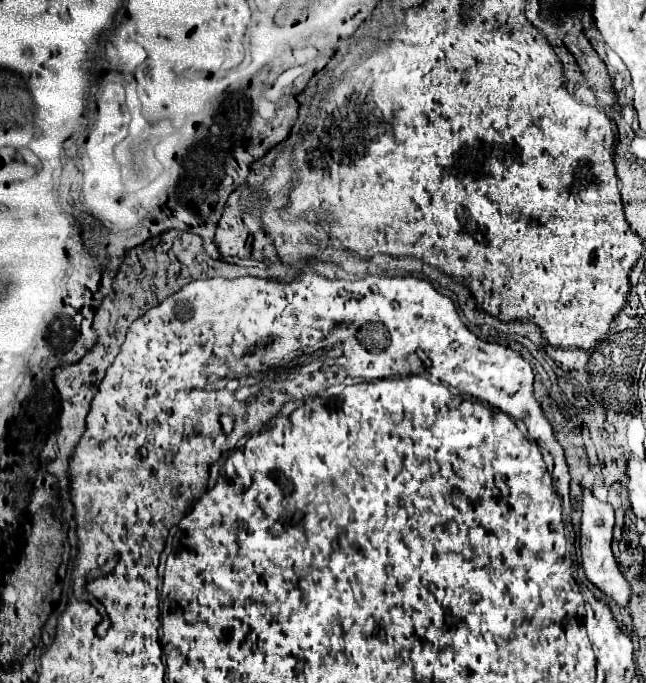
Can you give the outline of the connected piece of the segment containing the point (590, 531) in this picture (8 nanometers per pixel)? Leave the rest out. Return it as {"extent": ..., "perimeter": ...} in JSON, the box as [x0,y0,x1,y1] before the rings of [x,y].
{"extent":[580,488,630,606],"perimeter":[[[582,488],[582,500],[580,500],[580,550],[582,550],[582,566],[590,582],[594,582],[602,592],[612,596],[618,606],[628,606],[630,600],[630,586],[620,574],[620,568],[612,556],[610,542],[612,542],[612,526],[614,526],[614,510],[608,502],[600,502],[592,490]]]}

